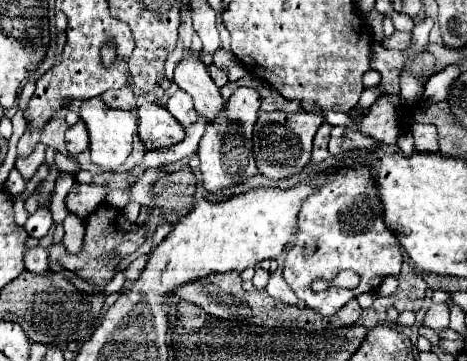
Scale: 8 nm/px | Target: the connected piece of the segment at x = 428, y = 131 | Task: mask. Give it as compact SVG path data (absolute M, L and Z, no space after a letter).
M412 122L410 132L415 139L415 149L419 151L439 151L437 145L437 129L435 125L423 125L423 123Z

